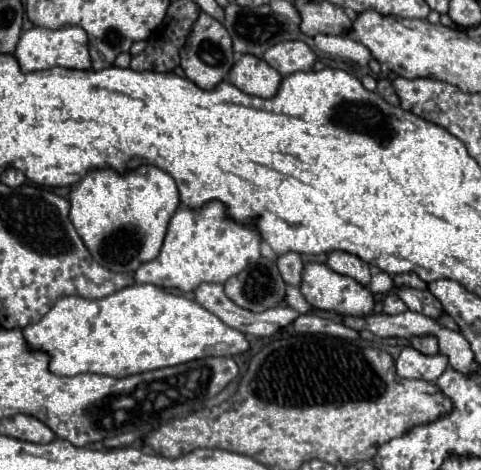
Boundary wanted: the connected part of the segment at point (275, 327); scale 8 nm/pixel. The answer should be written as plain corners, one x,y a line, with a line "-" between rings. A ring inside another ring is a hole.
200,283
194,291
194,297
204,309
214,313
228,327
252,337
270,337
300,317
300,313
290,307
266,309
264,313
246,311
224,295
224,287
220,283

